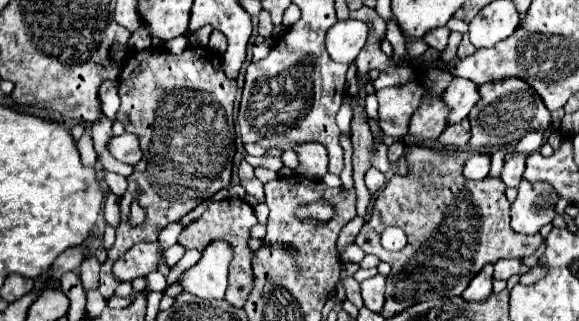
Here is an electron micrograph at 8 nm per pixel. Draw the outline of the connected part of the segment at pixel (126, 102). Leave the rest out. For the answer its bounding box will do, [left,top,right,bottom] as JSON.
[100,46,236,298]

